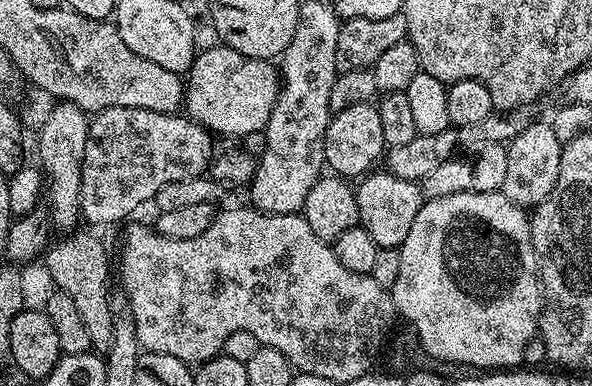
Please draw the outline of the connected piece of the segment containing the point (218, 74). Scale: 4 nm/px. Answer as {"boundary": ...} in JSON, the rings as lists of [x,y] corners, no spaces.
{"boundary":[[[226,46],[207,48],[196,55],[185,76],[185,112],[212,133],[245,137],[266,129],[281,87],[281,72],[270,59],[246,57]]]}

